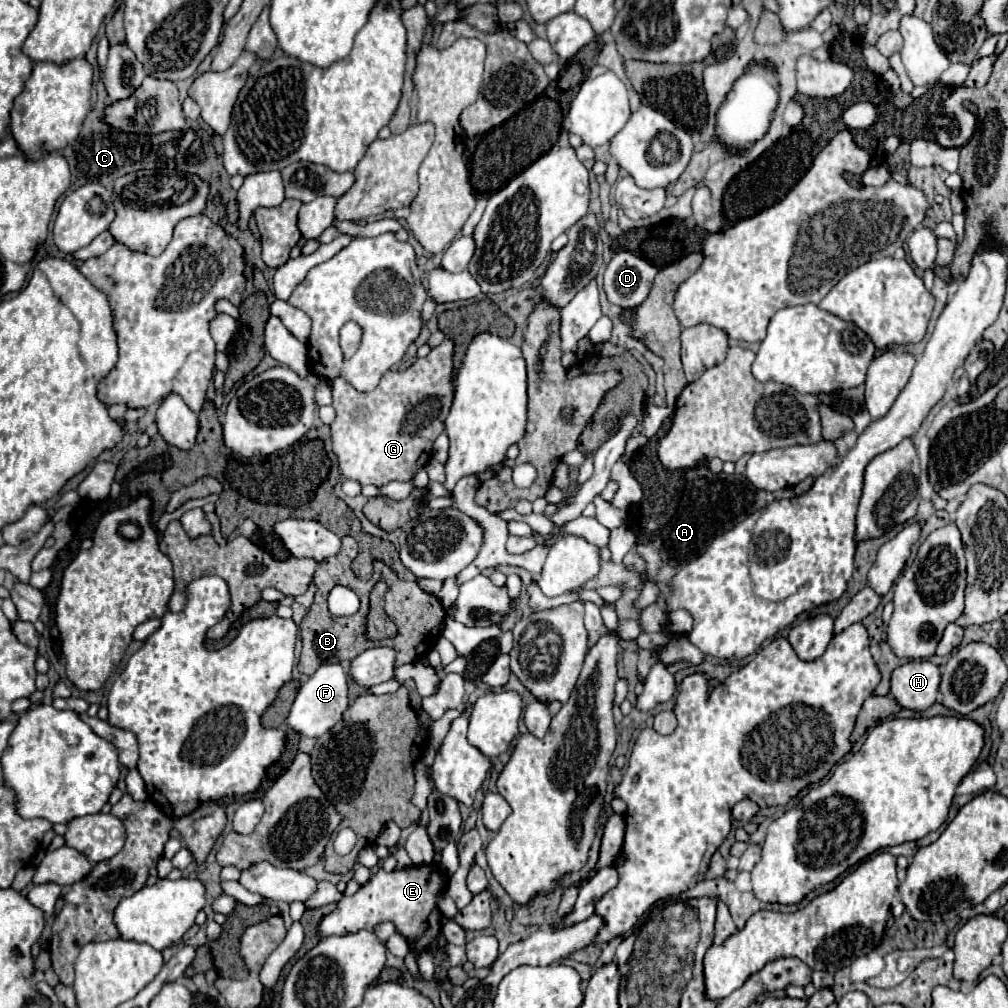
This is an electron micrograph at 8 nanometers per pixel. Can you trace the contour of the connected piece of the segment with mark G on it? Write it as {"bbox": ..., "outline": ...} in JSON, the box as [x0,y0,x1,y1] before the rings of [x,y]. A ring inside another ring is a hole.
{"bbox":[329,340,455,486],"outline":[[[443,340],[429,356],[417,358],[411,368],[387,372],[373,392],[359,392],[343,376],[337,376],[331,384],[337,416],[329,428],[341,474],[373,486],[393,480],[411,482],[415,472],[431,460],[433,442],[445,430],[445,418],[455,398],[451,374],[453,342]]]}

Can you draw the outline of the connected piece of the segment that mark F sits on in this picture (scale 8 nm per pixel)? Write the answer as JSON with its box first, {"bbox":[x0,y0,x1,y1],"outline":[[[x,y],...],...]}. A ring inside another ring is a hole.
{"bbox":[287,664,349,738],"outline":[[[323,664],[317,668],[317,672],[305,682],[301,684],[297,698],[291,706],[291,712],[287,716],[287,726],[299,734],[307,734],[311,738],[319,738],[321,734],[325,734],[329,728],[333,728],[343,712],[349,706],[349,698],[347,698],[349,686],[347,686],[347,672],[341,664]]]}

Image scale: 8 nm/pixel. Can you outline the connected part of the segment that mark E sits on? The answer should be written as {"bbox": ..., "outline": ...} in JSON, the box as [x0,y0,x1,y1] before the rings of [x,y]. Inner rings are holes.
{"bbox":[319,862,447,982],"outline":[[[435,862],[433,864],[421,864],[421,866],[407,866],[401,870],[393,870],[393,872],[385,872],[383,868],[379,868],[379,872],[375,876],[371,876],[371,880],[367,884],[363,884],[353,896],[343,896],[337,902],[337,908],[327,914],[321,920],[319,926],[319,936],[341,936],[341,934],[351,934],[357,932],[361,928],[373,930],[373,926],[377,922],[393,922],[397,932],[409,942],[409,954],[405,958],[405,966],[407,970],[413,974],[415,980],[425,980],[419,972],[417,966],[417,956],[421,952],[429,952],[433,956],[435,962],[435,976],[433,982],[439,982],[437,976],[443,970],[443,962],[445,962],[445,948],[441,948],[439,942],[439,934],[441,934],[441,912],[439,912],[439,894],[443,894],[447,890],[447,876],[445,870],[439,868]],[[433,914],[433,924],[429,922]]]}

